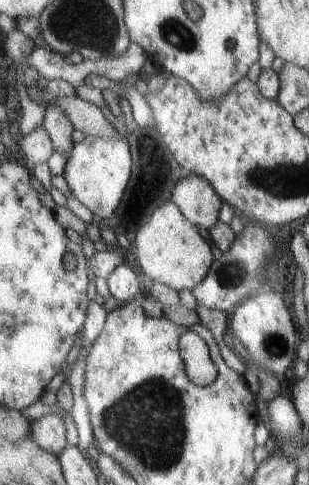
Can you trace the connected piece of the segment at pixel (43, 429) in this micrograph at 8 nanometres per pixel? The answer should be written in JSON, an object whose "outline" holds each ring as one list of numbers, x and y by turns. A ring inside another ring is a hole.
{"outline":[[54,413,32,421,32,437,41,447,55,452,58,456,69,447,67,425]]}

